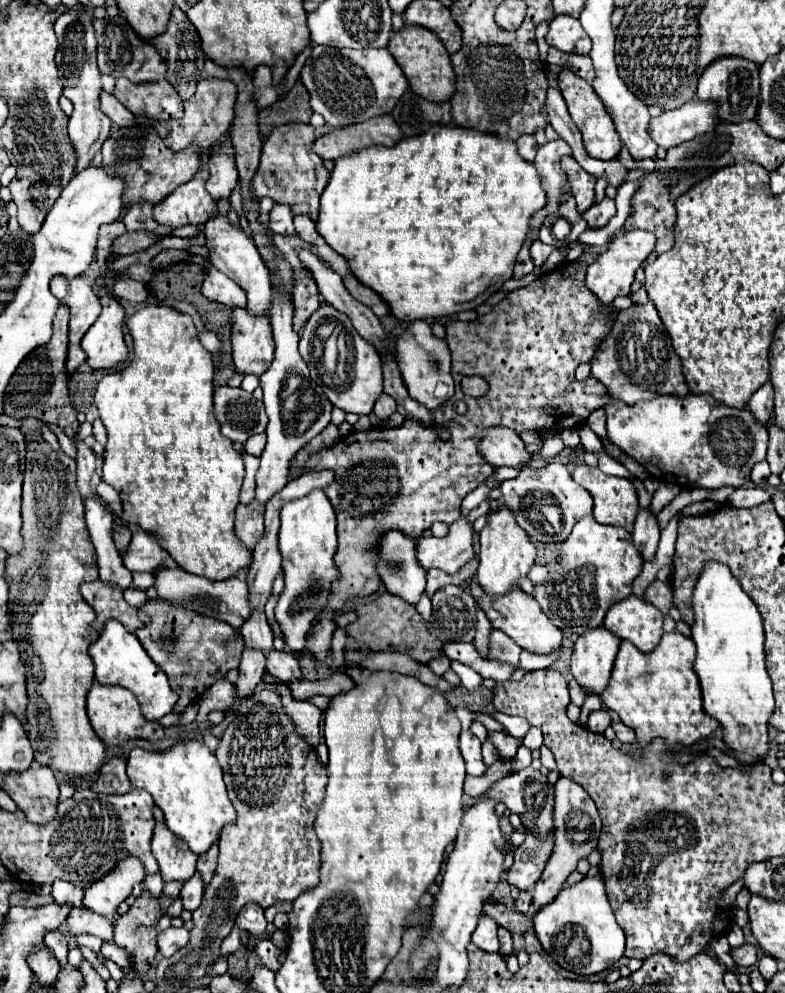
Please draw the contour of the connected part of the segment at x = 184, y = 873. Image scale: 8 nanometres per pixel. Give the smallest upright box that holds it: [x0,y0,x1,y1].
[151,822,197,882]

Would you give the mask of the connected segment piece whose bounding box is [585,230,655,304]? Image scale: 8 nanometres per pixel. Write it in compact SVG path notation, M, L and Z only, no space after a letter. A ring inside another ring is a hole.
M631 230L629 234L619 232L613 238L613 242L609 244L609 248L603 254L599 254L599 258L587 268L585 286L603 304L611 304L617 296L629 296L631 294L631 284L635 280L635 272L639 270L643 260L653 252L653 248L655 248L655 236L647 230Z

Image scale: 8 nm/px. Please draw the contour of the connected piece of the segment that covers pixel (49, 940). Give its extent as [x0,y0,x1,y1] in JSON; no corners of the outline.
[45,930,69,966]

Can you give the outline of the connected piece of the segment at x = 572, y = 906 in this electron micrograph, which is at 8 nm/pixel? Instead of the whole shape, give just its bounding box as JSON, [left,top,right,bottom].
[533,876,625,976]

